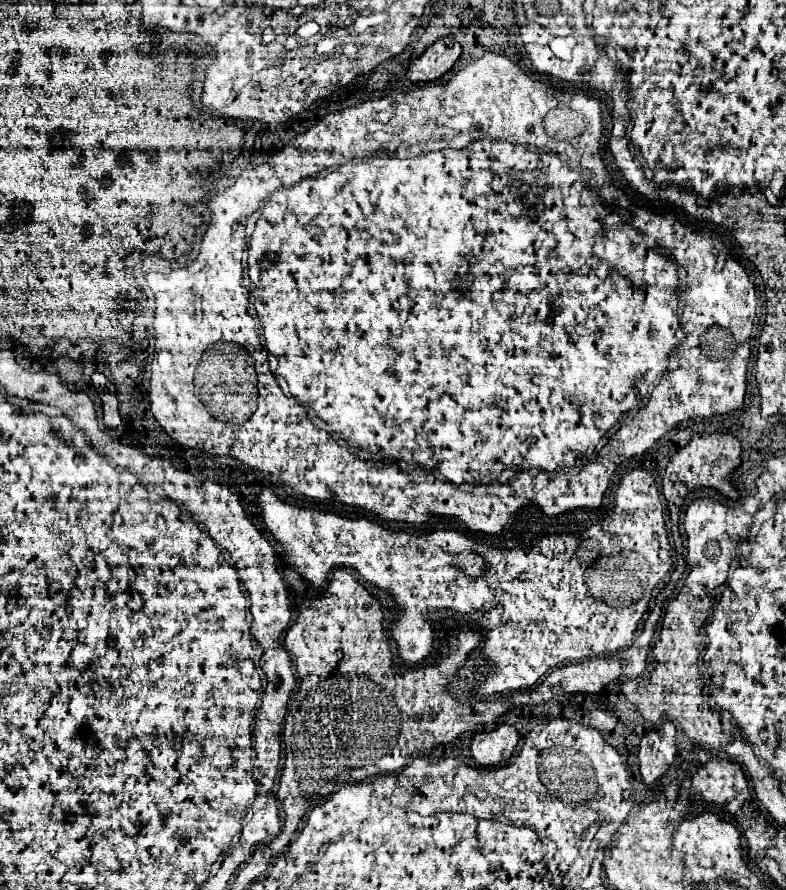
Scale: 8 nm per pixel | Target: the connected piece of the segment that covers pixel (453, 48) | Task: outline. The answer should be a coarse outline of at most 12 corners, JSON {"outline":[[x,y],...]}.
{"outline":[[442,37],[410,63],[412,81],[436,81],[460,57],[460,43]]}

